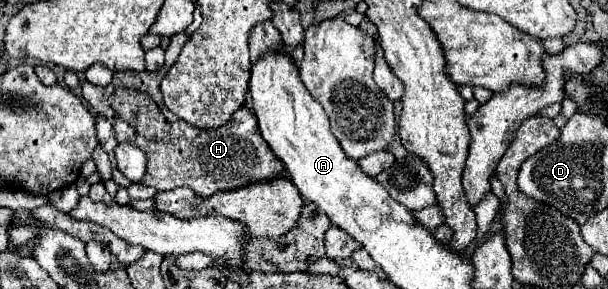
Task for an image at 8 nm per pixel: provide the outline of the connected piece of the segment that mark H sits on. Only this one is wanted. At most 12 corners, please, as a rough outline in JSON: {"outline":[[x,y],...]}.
{"outline":[[189,35],[157,73],[83,83],[119,143],[147,155],[141,179],[199,197],[285,175],[255,115],[197,129],[159,83]]}

